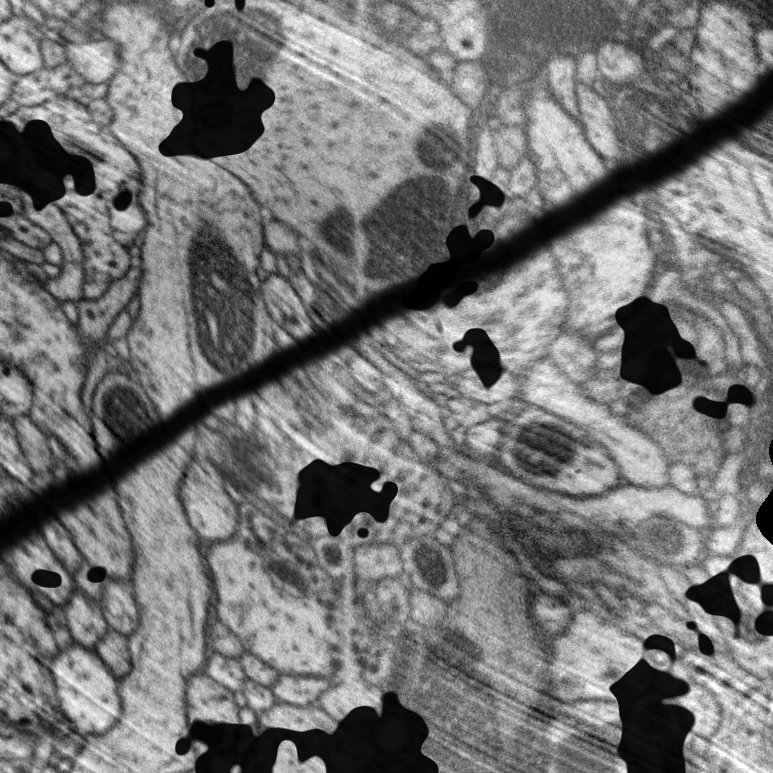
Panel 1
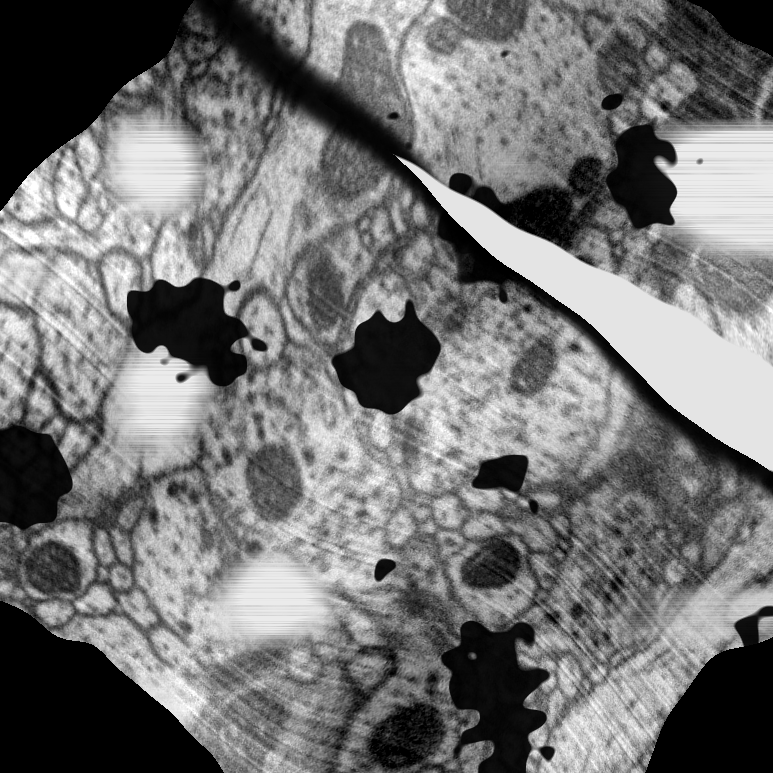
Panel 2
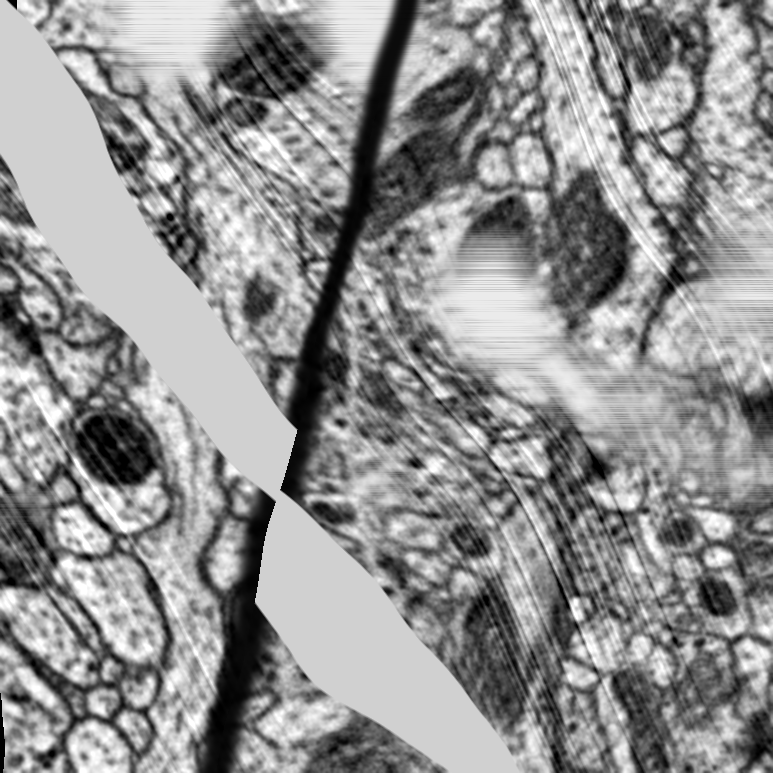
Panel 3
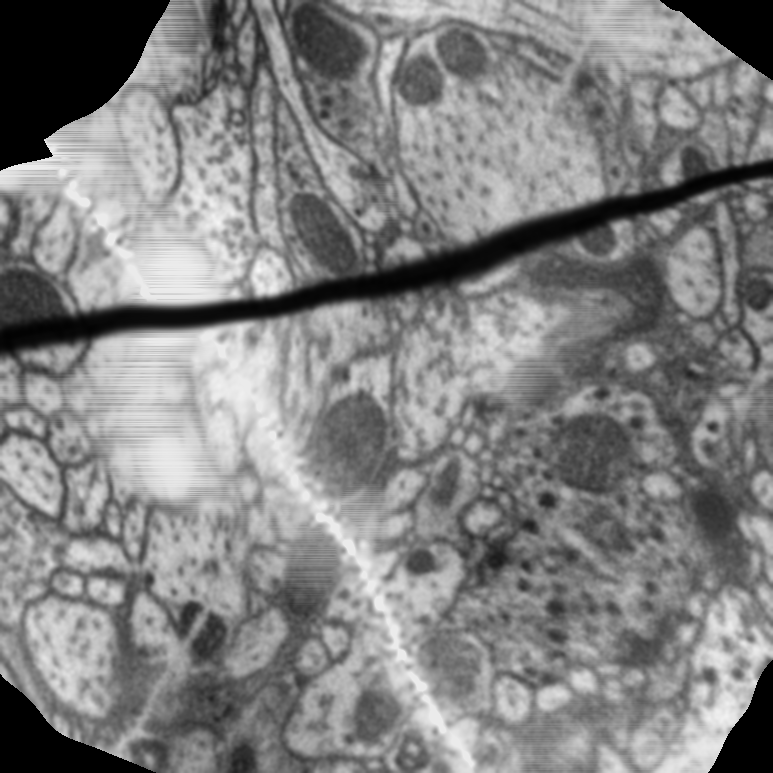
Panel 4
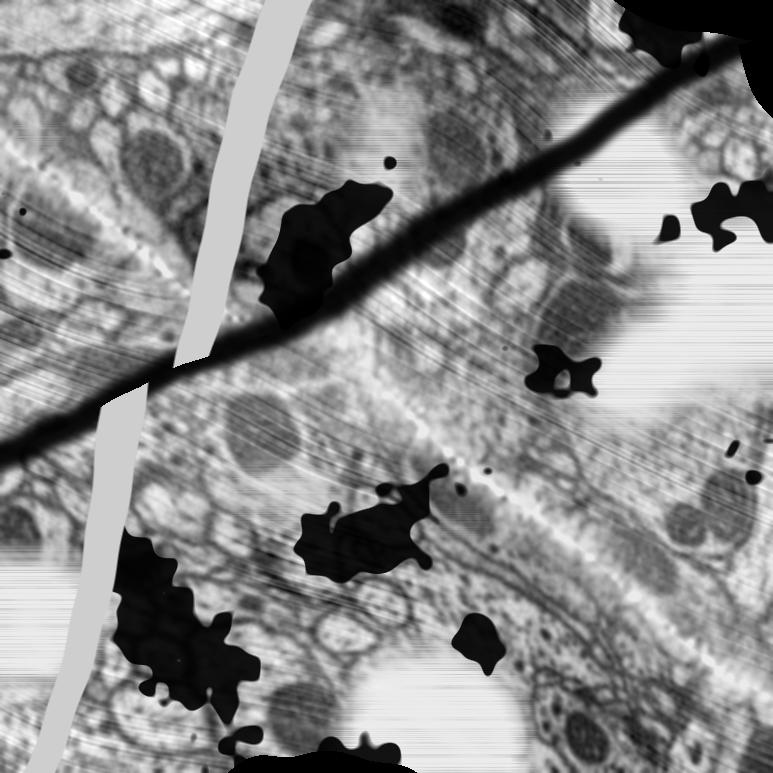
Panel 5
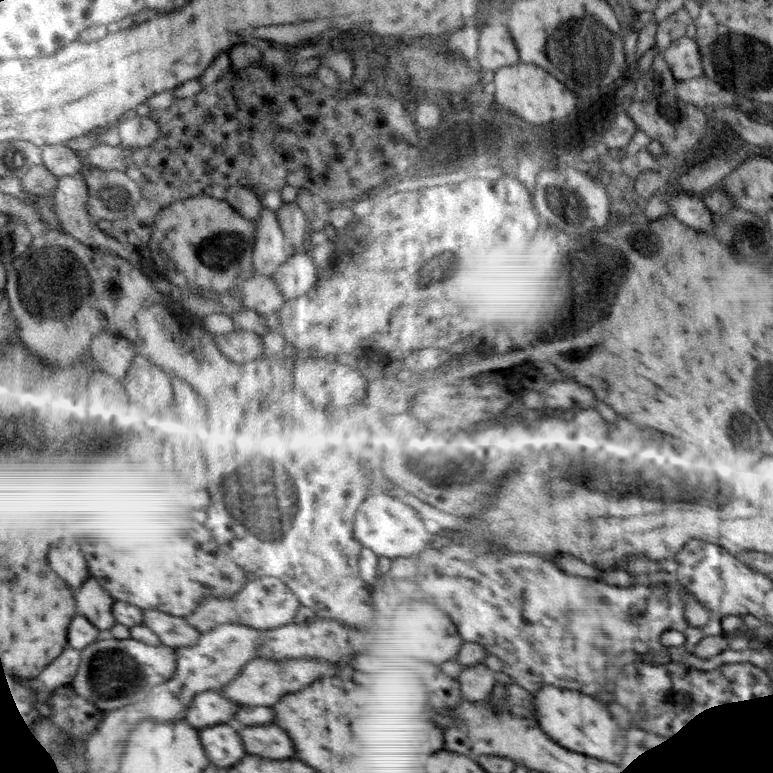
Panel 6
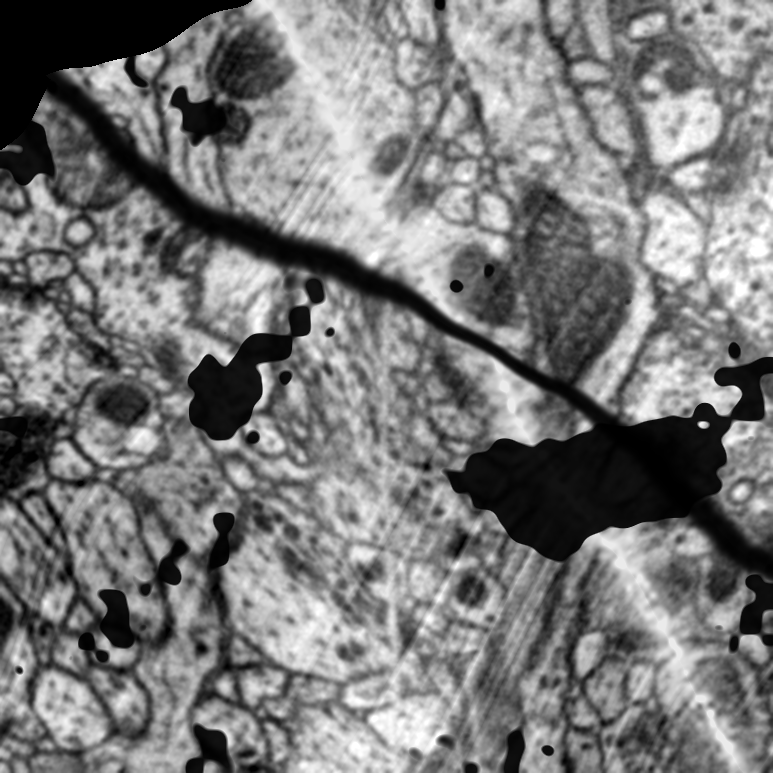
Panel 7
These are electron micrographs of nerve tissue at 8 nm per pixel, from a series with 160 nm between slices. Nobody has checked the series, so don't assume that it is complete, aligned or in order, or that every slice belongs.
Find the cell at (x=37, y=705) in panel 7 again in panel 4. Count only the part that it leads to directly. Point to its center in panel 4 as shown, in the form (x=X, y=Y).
(x=25, y=465)

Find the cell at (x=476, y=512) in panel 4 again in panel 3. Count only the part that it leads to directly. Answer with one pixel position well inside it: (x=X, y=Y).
(x=530, y=458)

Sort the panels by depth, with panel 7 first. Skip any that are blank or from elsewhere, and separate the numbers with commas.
7, 3, 1, 2, 6, 5, 4

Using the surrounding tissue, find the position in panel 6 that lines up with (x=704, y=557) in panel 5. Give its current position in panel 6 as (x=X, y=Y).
(x=768, y=459)

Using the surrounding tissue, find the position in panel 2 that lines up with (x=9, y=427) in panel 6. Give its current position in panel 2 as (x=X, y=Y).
(x=250, y=747)

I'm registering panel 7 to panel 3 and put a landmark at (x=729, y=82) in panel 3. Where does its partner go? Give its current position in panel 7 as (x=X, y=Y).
(x=754, y=108)

